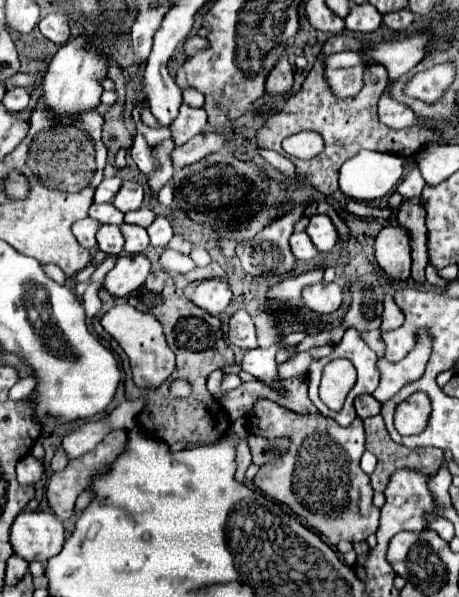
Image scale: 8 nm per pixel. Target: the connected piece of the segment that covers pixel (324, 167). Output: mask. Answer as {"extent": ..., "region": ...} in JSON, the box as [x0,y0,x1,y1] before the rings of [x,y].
{"extent":[256,56,440,196],"region":[[[320,56],[314,64],[314,68],[310,70],[308,78],[304,80],[302,88],[296,94],[292,94],[280,110],[266,116],[266,122],[256,132],[256,142],[260,148],[276,150],[282,156],[286,156],[286,154],[280,144],[286,136],[298,134],[304,130],[318,132],[324,138],[324,150],[318,156],[314,156],[312,160],[298,160],[292,156],[288,156],[288,158],[296,168],[296,176],[304,178],[306,184],[314,186],[322,194],[328,196],[338,190],[340,166],[344,164],[344,160],[348,160],[350,156],[354,156],[356,152],[360,152],[364,148],[378,150],[378,152],[392,152],[392,154],[400,154],[400,156],[408,158],[408,156],[414,156],[422,148],[424,142],[440,140],[438,132],[432,132],[422,124],[418,124],[414,128],[406,128],[406,130],[392,130],[378,120],[376,104],[386,88],[386,68],[384,66],[378,66],[378,64],[368,66],[362,92],[348,100],[336,100],[326,78],[322,78],[322,76],[324,76],[324,70],[322,70],[322,56]]]}

